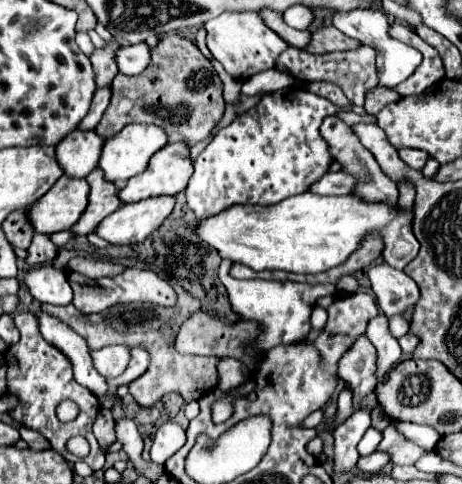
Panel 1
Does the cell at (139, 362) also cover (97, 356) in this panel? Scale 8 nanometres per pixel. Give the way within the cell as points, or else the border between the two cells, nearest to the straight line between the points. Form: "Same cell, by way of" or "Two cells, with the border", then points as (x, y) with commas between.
Two cells, with the border (108, 380), (115, 379), (126, 371), (126, 367), (128, 367), (131, 359), (131, 348)

